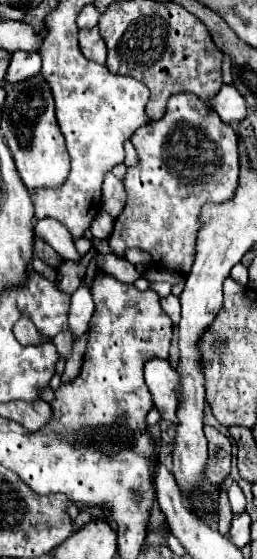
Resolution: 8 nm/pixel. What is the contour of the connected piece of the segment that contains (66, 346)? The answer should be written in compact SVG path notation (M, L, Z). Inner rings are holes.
M66 331L66 335L56 335L52 341L54 341L56 351L60 353L60 357L68 359L68 357L70 357L70 353L72 353L72 347L74 347L74 337Z

